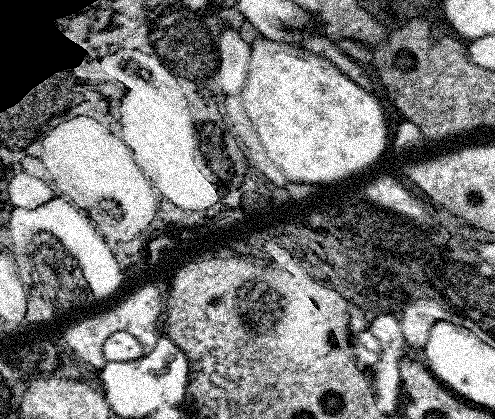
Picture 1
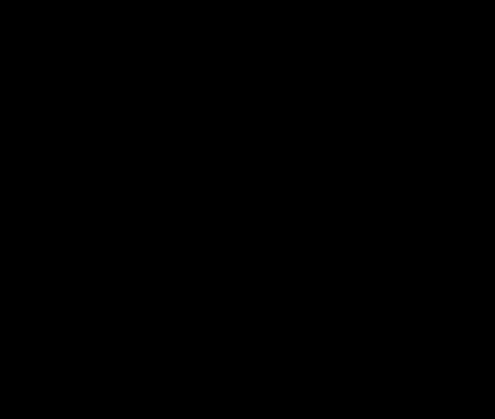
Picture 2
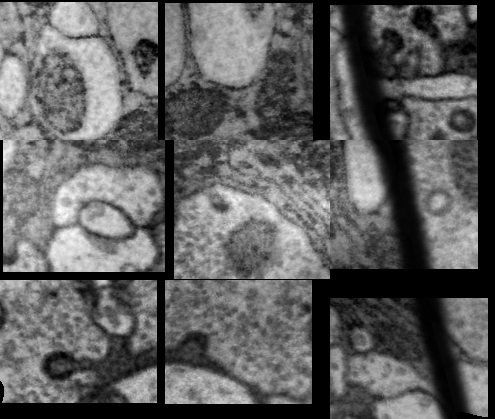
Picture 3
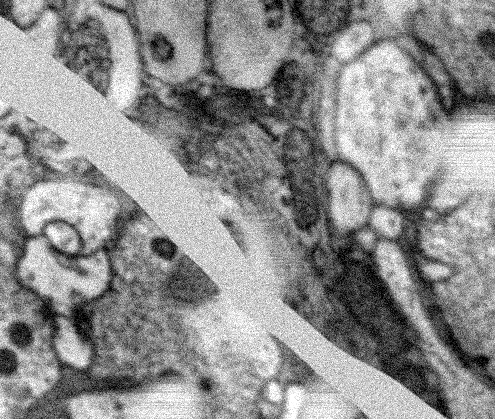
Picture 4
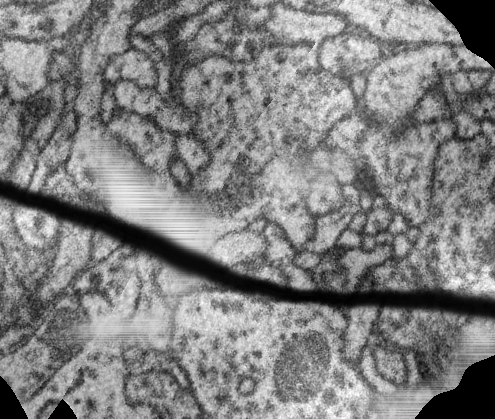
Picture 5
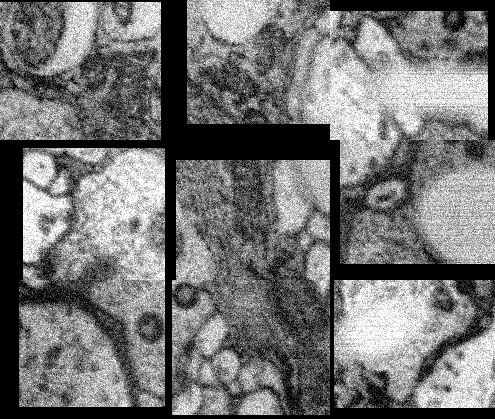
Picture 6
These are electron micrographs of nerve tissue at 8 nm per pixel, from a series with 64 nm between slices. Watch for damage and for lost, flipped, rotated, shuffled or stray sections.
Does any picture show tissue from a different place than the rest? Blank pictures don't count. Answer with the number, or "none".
5

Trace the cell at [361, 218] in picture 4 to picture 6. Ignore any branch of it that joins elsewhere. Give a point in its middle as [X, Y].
[292, 196]

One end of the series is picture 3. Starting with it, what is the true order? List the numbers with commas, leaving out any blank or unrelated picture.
3, 4, 1, 6

